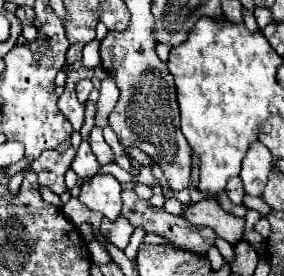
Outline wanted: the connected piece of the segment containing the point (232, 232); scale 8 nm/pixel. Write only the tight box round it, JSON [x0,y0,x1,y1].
[183,198,245,244]

